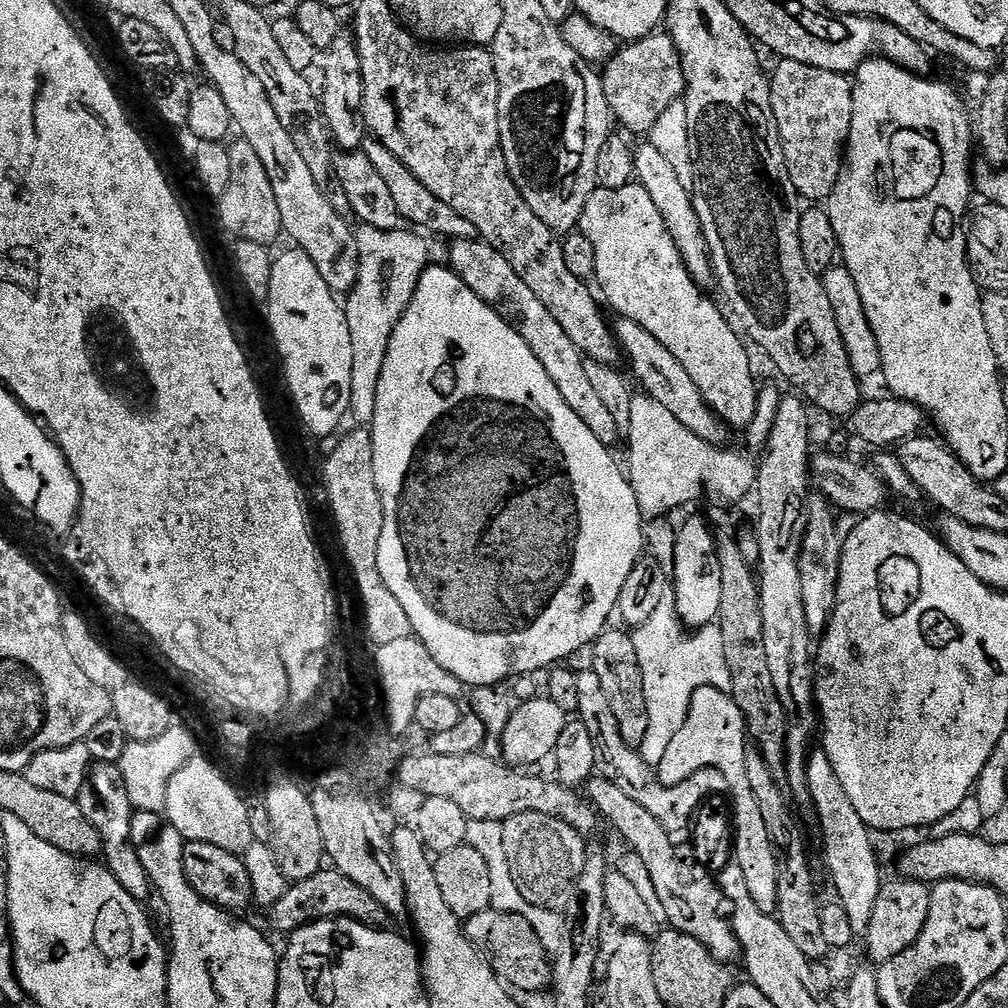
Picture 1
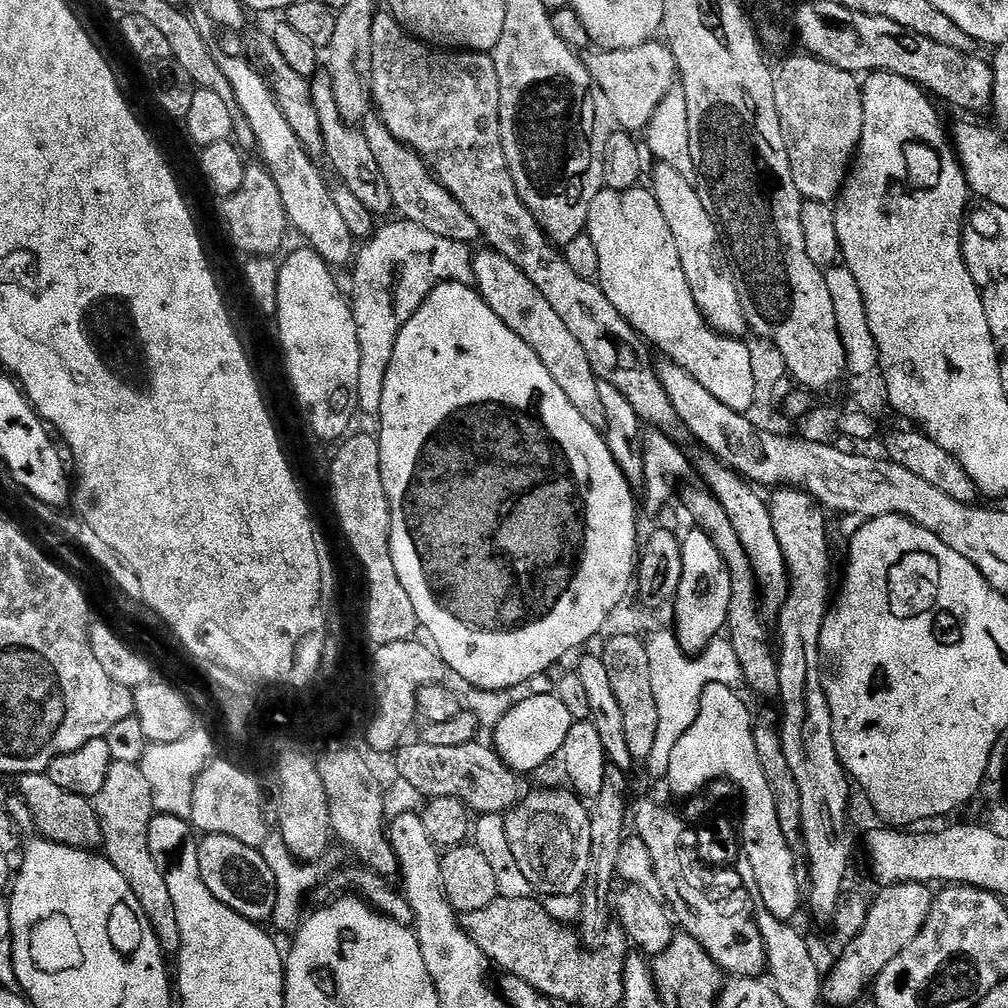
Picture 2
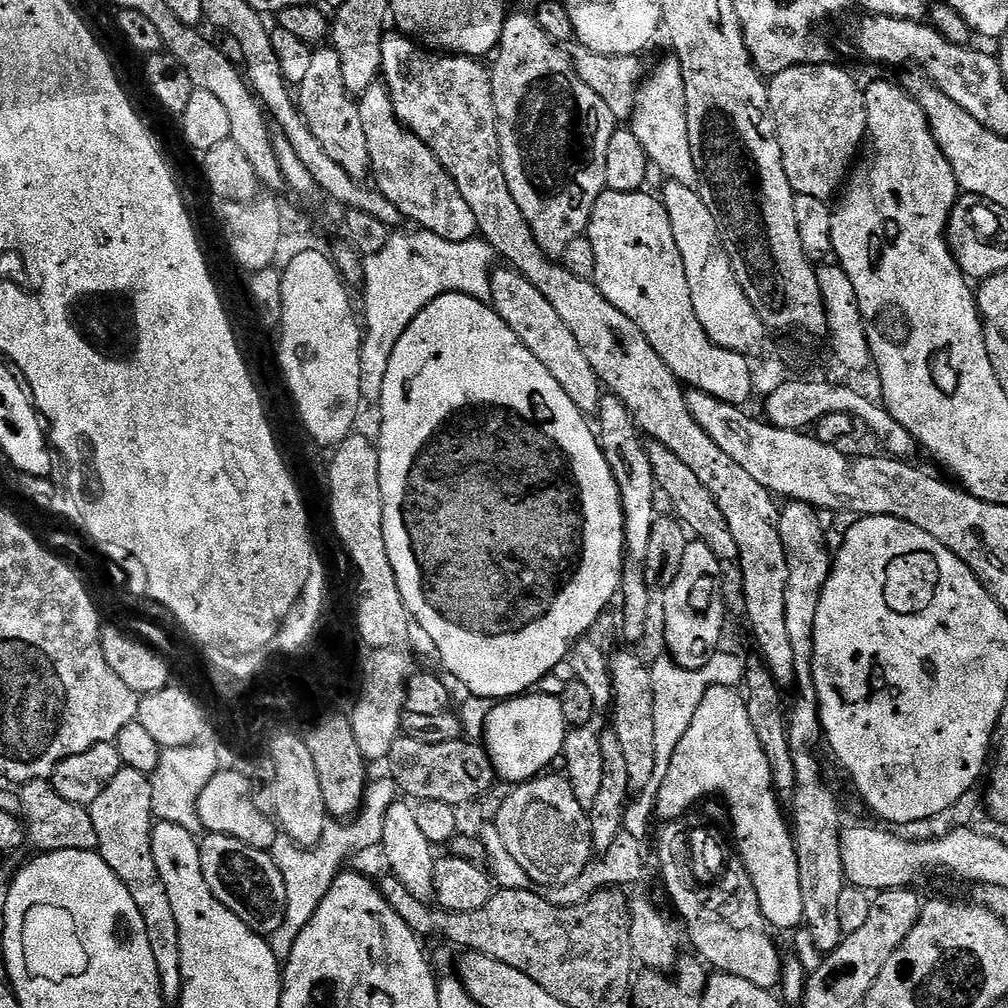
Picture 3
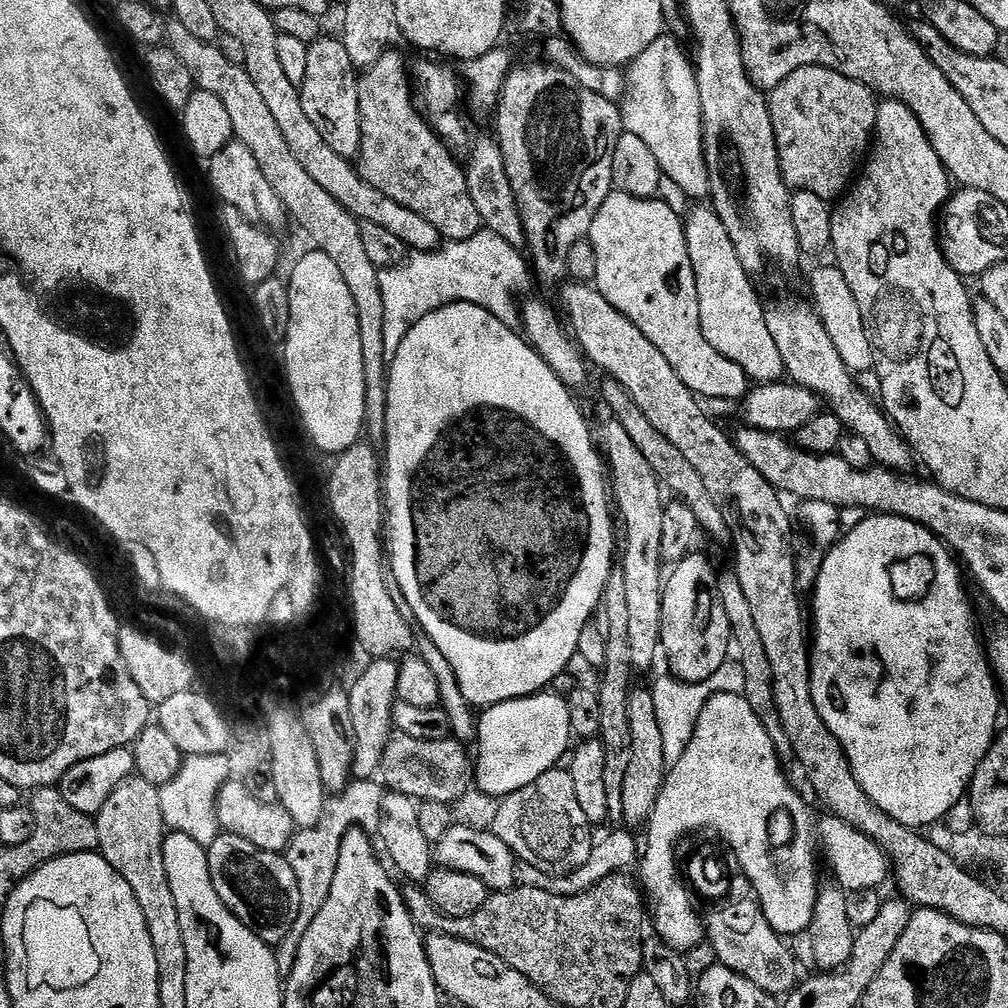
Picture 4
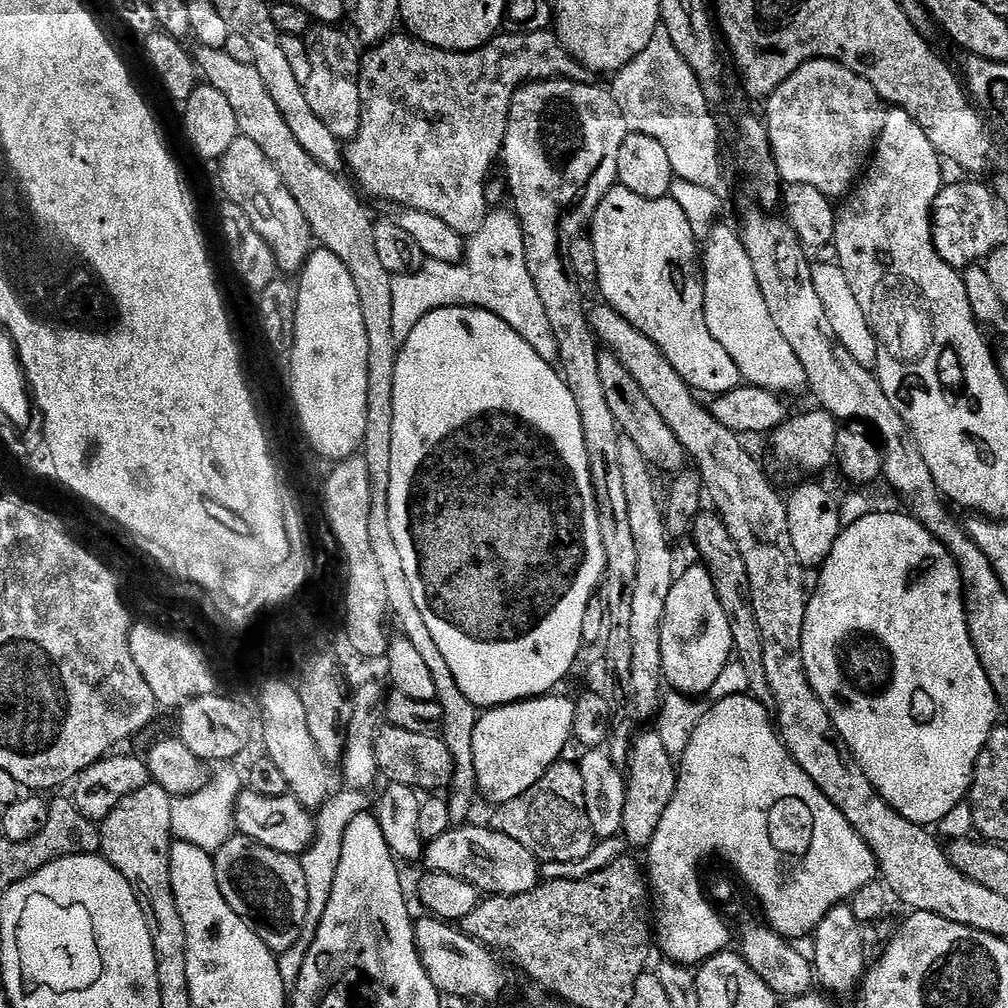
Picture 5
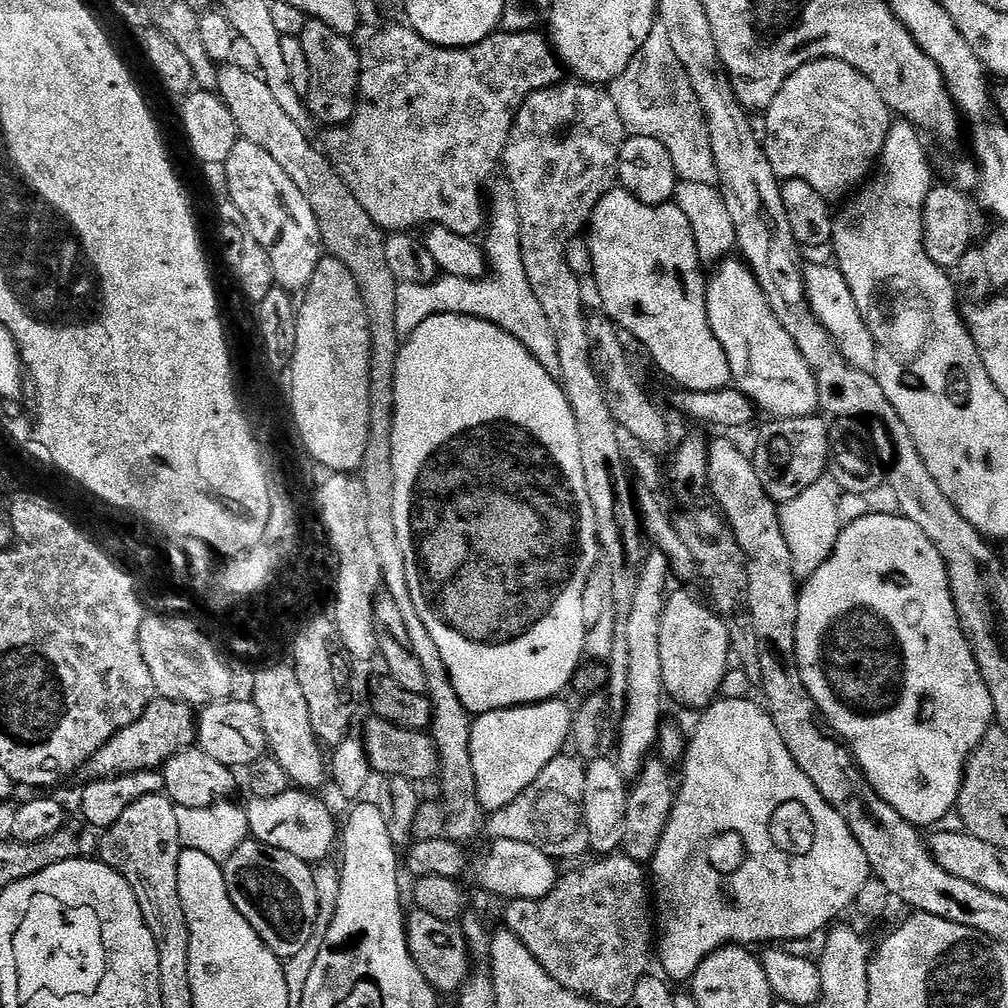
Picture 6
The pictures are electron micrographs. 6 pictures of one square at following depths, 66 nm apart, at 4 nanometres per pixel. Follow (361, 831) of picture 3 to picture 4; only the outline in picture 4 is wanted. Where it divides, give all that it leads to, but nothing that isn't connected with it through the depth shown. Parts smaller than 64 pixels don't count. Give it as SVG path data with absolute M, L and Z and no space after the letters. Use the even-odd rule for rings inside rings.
M355 779L349 784L346 791L335 793L325 799L322 818L319 819L314 827L307 829L307 831L297 831L293 835L292 841L288 843L286 855L290 866L294 870L294 878L298 878L300 905L298 906L298 919L294 922L294 930L290 930L290 934L286 934L286 938L282 938L282 942L275 945L274 948L281 977L288 977L294 970L294 962L298 958L298 946L302 946L302 938L306 938L306 930L310 930L310 922L314 922L314 914L318 914L318 910L322 910L322 902L326 902L326 898L330 898L330 882L334 882L334 870L338 866L338 855L345 834L353 827L361 827L369 834L377 833L380 829L381 804L385 795L385 787L379 781L375 779Z

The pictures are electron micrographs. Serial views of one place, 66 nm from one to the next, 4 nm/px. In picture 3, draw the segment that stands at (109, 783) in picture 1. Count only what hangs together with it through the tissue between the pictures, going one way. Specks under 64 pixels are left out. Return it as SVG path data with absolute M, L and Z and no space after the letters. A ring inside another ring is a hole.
M124 766L114 776L114 782L94 798L90 805L94 831L98 834L98 851L100 857L118 874L118 878L130 890L130 898L138 906L138 914L142 914L142 922L146 922L146 934L150 937L150 950L154 954L154 962L158 962L158 978L160 992L165 1001L179 1001L182 994L182 942L178 938L178 918L174 918L174 909L170 906L170 894L166 894L166 886L162 886L162 878L158 874L158 866L154 866L154 850L152 849L152 830L154 817L152 814L152 782L147 775L136 769Z

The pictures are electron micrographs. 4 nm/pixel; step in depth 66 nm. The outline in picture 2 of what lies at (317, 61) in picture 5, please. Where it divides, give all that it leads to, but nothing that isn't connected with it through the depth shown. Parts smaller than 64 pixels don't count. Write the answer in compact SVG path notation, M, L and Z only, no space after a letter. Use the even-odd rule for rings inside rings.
M317 74L310 80L314 109L318 112L322 140L325 142L323 159L336 171L336 176L345 184L346 192L354 194L362 202L366 210L374 217L381 218L393 211L390 186L386 186L386 178L382 178L382 170L378 170L378 161L370 150L370 142L366 142L363 131L359 127L345 122L342 114L338 114L338 101L334 99L334 86L327 74Z

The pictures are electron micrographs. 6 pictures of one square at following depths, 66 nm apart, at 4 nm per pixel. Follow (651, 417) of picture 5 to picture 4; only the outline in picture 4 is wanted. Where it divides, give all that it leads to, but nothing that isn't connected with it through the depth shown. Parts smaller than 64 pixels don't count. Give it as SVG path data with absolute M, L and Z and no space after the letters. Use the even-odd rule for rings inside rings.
M611 378L605 379L605 381L604 400L608 403L609 410L612 411L609 413L616 420L622 422L622 426L626 426L626 432L637 444L638 450L642 450L646 462L650 462L650 470L654 470L654 474L660 479L661 485L669 493L672 491L671 495L675 499L682 501L686 506L690 506L690 510L694 510L694 518L698 518L701 533L709 532L716 540L731 541L732 532L728 529L726 518L714 502L710 490L706 490L706 482L702 482L698 470L694 470L694 466L690 466L689 460L674 447L674 442L670 442L670 438L666 438L662 434L658 434L658 430L654 430L650 418L646 418L646 414L642 414L642 410L638 410L638 402L634 402L634 398L630 398L630 394L618 381Z

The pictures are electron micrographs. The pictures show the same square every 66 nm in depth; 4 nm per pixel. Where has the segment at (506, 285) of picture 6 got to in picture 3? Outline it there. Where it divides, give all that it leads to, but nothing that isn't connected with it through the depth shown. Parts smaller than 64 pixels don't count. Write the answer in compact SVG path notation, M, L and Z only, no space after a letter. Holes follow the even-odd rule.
M412 230L410 234L393 233L384 249L364 260L364 312L362 308L362 343L360 345L360 369L362 370L361 397L372 406L379 405L382 398L382 385L386 378L386 366L390 366L390 354L398 346L398 338L410 326L414 318L430 302L445 296L447 292L461 292L476 300L487 301L492 295L492 273L498 257L492 247L482 238L466 242L450 242L433 232Z

